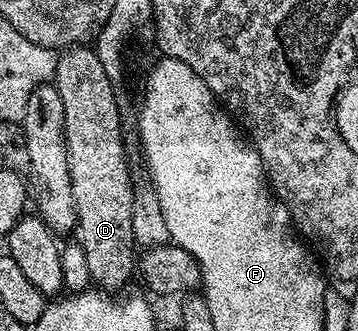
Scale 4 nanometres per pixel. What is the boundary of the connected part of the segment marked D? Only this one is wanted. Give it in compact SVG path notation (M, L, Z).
M72 46L58 53L54 86L61 94L65 106L65 142L69 158L69 178L73 182L75 203L75 230L77 243L88 259L92 281L108 294L118 293L137 272L135 252L135 188L131 185L131 170L127 166L126 148L123 146L123 120L119 117L119 104L115 101L116 85L112 84L104 67L91 46Z

